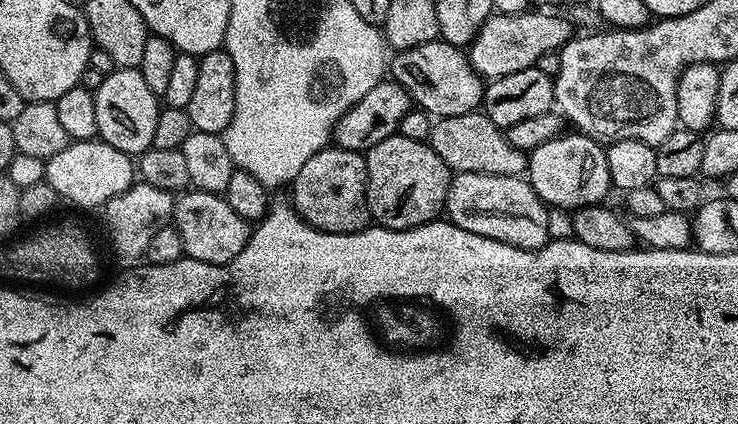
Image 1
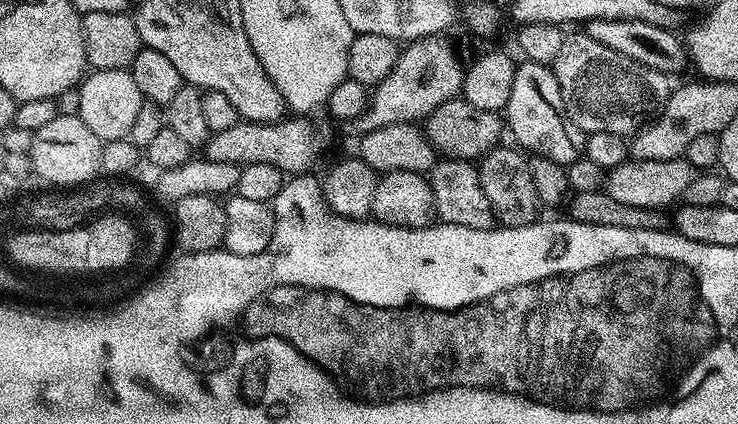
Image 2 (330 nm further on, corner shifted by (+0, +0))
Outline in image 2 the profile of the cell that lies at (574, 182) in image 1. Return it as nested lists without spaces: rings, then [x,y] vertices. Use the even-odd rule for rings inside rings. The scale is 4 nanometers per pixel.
[[[524,62],[517,67],[514,87],[510,89],[510,102],[506,109],[506,128],[510,136],[512,132],[513,138],[517,140],[515,143],[532,156],[550,158],[550,162],[558,162],[565,166],[584,156],[586,133],[568,117],[568,111],[562,102],[562,90],[558,86],[558,78],[547,64]]]

